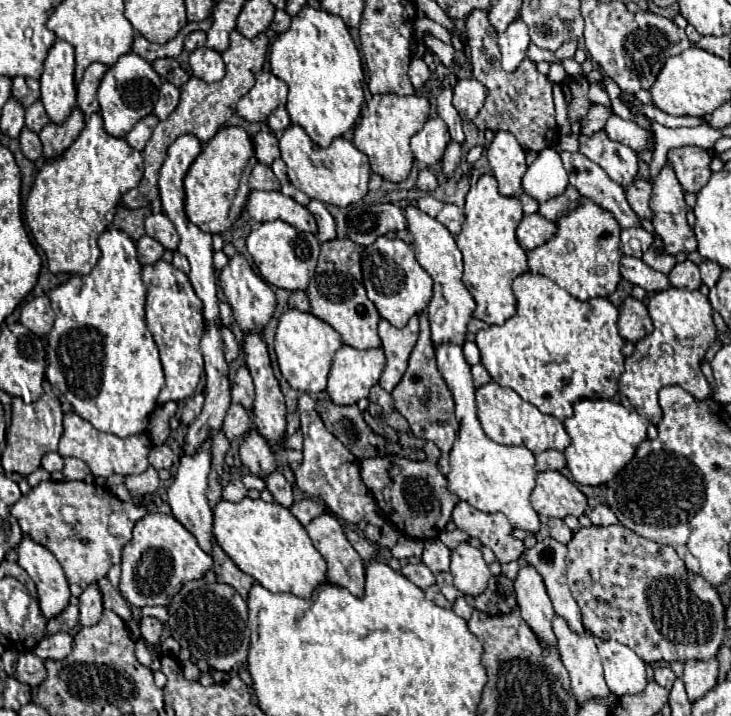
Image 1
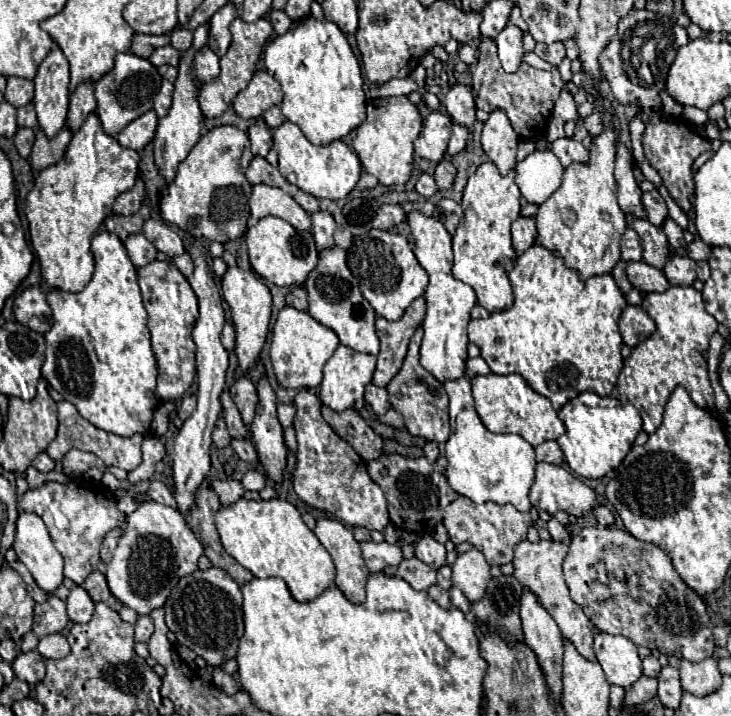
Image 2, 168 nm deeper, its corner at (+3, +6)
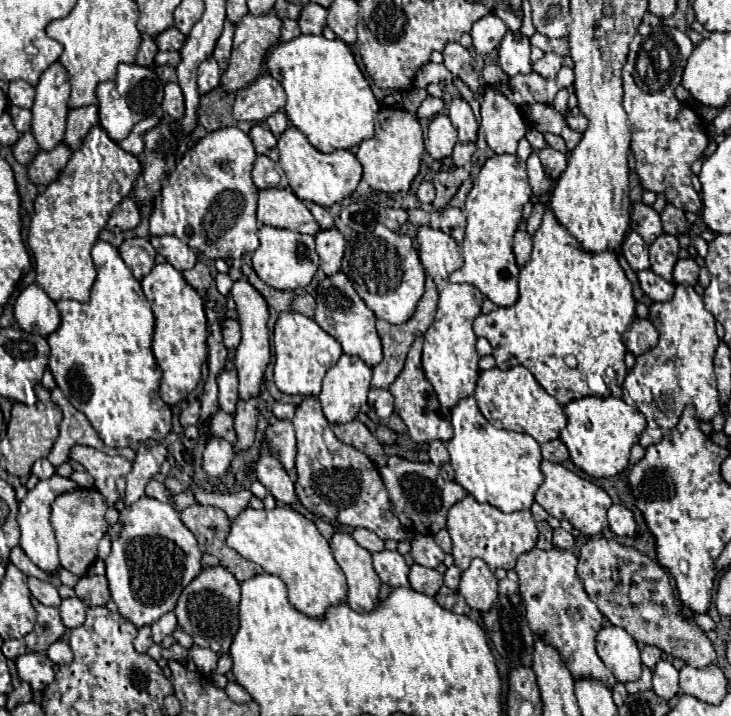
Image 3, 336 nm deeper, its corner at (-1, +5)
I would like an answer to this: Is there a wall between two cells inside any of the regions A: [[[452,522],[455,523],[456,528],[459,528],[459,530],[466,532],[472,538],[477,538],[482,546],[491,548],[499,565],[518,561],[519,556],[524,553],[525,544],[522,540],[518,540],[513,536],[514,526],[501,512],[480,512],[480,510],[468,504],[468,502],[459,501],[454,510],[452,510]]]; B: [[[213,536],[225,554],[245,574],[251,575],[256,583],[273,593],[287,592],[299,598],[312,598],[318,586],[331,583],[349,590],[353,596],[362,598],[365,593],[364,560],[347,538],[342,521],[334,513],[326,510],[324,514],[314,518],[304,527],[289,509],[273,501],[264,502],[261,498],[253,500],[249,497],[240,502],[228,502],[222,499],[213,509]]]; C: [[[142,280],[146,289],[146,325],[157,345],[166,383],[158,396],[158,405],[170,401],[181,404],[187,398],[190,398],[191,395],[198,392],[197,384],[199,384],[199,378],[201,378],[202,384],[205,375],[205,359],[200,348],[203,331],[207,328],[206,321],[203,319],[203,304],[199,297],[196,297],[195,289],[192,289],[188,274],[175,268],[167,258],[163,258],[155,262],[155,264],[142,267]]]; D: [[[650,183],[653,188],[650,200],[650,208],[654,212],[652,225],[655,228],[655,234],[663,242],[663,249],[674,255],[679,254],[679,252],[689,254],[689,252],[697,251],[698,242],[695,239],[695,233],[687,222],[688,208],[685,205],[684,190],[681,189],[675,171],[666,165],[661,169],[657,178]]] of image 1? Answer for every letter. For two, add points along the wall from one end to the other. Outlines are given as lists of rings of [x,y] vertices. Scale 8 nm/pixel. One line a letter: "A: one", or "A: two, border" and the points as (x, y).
A: one
B: two, border (305, 527), (304, 529), (312, 545), (325, 560), (328, 582)
C: one
D: one

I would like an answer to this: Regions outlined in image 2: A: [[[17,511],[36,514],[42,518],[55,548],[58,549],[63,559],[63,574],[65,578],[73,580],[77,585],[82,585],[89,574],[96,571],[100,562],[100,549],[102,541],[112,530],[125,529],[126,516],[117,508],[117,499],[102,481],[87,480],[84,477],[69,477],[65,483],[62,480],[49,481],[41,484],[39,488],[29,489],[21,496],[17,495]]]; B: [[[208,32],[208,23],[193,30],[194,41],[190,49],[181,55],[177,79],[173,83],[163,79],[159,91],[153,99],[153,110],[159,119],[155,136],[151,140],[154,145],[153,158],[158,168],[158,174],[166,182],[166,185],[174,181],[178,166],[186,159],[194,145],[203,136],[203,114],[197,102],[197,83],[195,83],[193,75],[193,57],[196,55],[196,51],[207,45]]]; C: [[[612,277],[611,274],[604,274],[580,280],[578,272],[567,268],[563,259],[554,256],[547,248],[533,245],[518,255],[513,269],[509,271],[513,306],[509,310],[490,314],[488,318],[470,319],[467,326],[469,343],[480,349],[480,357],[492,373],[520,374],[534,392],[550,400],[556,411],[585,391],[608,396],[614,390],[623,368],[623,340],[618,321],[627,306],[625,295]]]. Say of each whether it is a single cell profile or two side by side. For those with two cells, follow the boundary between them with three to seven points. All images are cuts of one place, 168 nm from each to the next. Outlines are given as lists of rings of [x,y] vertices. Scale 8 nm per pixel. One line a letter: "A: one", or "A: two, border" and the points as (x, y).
A: one
B: two, border (173, 83), (174, 89), (171, 105), (165, 114), (158, 118)
C: one

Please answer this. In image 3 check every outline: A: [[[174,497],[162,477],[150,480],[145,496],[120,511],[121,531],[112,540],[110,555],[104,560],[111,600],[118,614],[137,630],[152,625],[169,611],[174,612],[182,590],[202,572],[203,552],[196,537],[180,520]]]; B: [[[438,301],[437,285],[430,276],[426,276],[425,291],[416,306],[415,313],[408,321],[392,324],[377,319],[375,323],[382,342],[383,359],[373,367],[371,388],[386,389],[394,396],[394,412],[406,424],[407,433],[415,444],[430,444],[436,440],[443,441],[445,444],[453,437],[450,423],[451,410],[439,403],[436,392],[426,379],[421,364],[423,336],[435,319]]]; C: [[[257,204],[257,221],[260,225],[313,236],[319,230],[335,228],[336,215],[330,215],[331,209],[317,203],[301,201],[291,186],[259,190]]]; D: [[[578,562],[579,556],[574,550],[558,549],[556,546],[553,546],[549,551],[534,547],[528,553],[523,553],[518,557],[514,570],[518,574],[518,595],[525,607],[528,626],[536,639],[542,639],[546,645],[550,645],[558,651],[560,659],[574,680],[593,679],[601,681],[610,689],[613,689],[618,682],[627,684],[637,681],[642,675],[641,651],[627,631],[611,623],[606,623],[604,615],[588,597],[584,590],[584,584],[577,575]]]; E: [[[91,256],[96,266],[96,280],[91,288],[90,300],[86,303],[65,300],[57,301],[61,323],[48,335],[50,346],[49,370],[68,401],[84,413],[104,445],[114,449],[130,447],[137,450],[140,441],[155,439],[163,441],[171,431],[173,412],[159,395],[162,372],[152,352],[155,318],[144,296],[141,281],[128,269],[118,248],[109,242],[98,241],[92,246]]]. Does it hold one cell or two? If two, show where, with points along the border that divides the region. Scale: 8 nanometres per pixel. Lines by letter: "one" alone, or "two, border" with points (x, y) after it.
A: two, border (145, 496), (169, 502), (174, 506)
B: two, border (422, 336), (420, 335), (409, 346), (403, 366), (387, 389)
C: two, border (306, 203), (307, 209), (313, 216), (319, 229)
D: two, border (605, 622), (595, 634), (595, 651), (603, 664), (618, 681)
E: one

